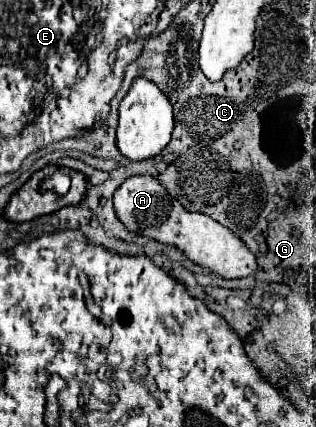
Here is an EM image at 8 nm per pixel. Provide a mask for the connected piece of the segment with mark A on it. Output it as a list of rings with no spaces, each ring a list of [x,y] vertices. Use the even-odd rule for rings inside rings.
[[[137,175],[125,179],[125,183],[115,191],[113,203],[115,215],[127,231],[181,249],[189,261],[209,269],[221,279],[249,277],[257,269],[253,253],[241,243],[241,239],[235,233],[231,233],[227,227],[219,225],[207,215],[183,209],[181,203],[175,201],[155,177]]]

